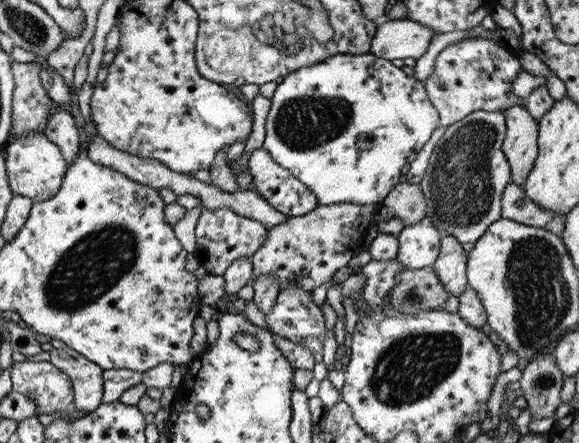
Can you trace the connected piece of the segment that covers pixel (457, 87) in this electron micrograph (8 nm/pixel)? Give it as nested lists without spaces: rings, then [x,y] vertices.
[[[471,37],[451,43],[437,54],[433,70],[422,83],[423,90],[427,92],[427,100],[439,116],[439,121],[437,121],[437,129],[431,133],[426,144],[419,150],[415,159],[409,163],[409,169],[405,174],[407,183],[418,184],[420,182],[427,167],[427,159],[436,142],[455,122],[459,122],[475,110],[504,114],[511,106],[523,106],[524,98],[511,95],[511,82],[521,69],[517,52],[511,47],[499,44],[498,40]]]

